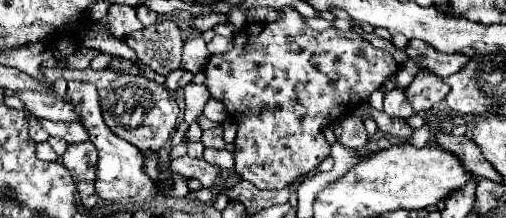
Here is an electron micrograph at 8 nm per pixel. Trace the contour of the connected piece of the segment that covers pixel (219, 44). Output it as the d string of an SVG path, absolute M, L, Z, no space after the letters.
M222 36L214 38L214 40L207 44L207 48L211 54L223 53L224 49L230 50L232 46L232 39Z

